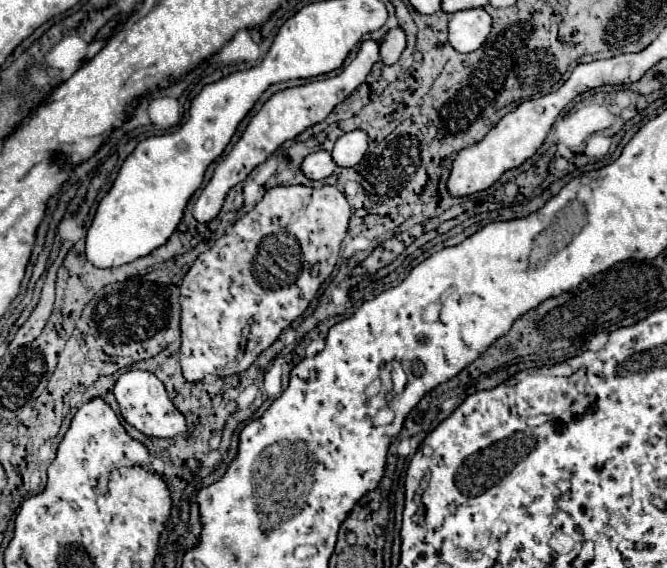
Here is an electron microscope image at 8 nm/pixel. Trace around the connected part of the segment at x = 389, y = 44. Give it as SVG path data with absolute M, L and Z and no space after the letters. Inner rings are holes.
M400 27L388 31L384 35L384 39L380 41L380 61L384 65L396 63L398 57L400 57L400 53L404 51L404 47L406 47L406 35L404 35L404 31Z

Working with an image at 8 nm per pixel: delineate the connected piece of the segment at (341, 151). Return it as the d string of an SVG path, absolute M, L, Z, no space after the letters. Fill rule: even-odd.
M350 131L336 141L336 145L332 149L332 159L340 167L354 167L364 157L366 149L368 149L368 133Z

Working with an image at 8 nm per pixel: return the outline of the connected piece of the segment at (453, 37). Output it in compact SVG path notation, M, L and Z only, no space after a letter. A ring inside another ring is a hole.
M484 9L456 11L450 17L448 41L456 51L472 53L486 41L490 29L492 29L492 19Z

